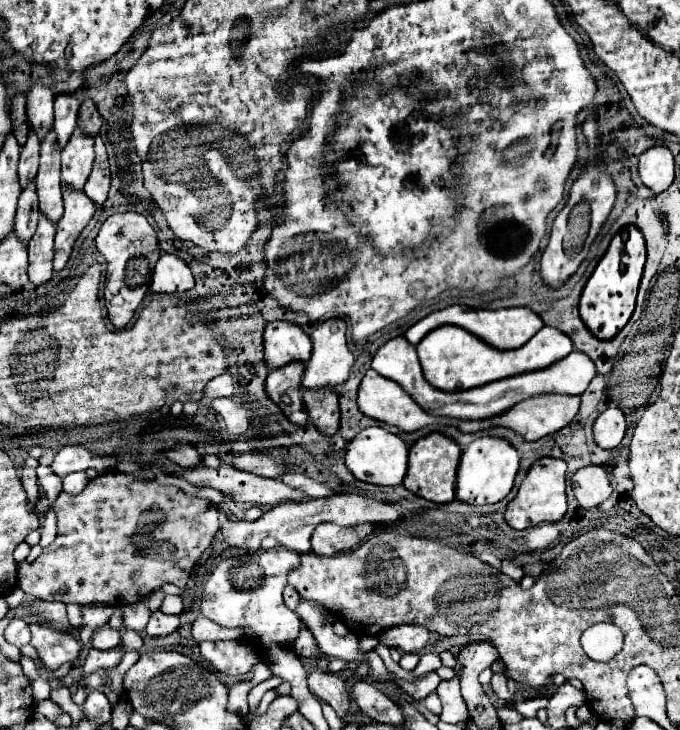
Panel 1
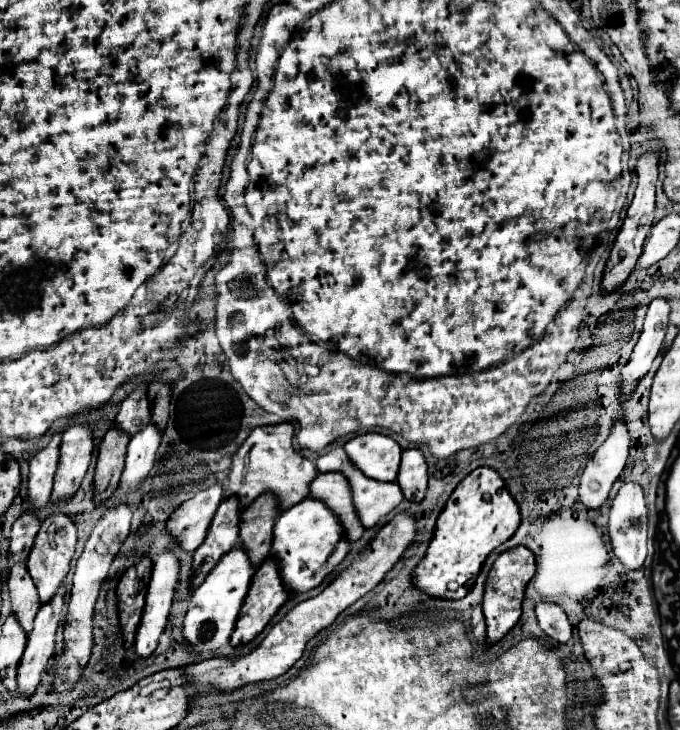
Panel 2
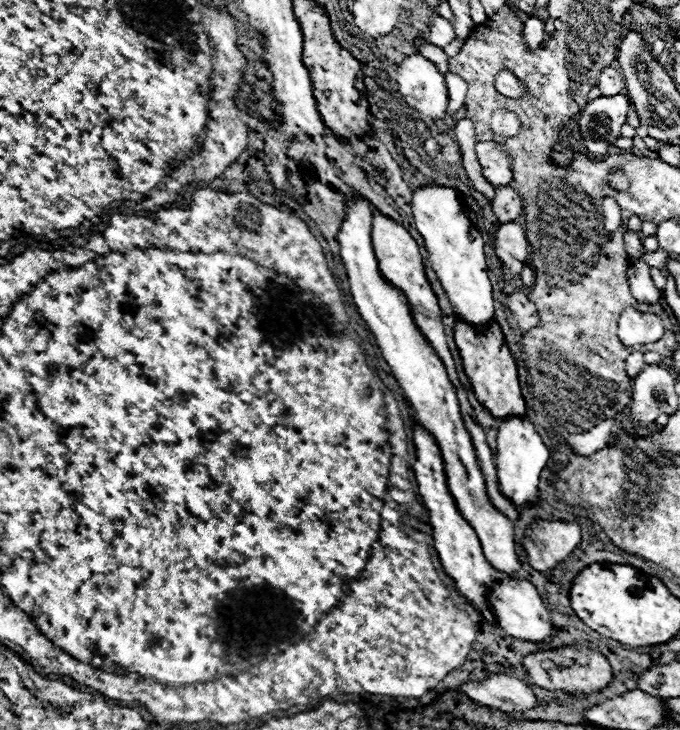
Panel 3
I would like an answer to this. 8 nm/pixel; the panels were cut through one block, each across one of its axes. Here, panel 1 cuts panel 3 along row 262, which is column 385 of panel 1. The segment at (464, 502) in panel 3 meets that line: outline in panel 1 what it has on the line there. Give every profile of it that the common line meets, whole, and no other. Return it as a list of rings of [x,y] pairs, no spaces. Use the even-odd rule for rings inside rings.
[[[392,338],[388,340],[372,358],[372,368],[386,376],[388,380],[394,380],[396,384],[402,386],[402,390],[426,412],[430,412],[432,416],[448,416],[448,418],[458,418],[458,420],[484,420],[490,416],[498,416],[498,412],[506,412],[506,408],[512,408],[514,404],[530,398],[530,396],[540,396],[540,394],[566,394],[566,396],[580,396],[588,384],[592,382],[592,378],[596,376],[596,368],[594,362],[582,354],[582,352],[572,352],[570,356],[558,360],[556,364],[544,368],[544,370],[536,370],[536,372],[526,372],[520,376],[512,376],[512,378],[504,378],[498,382],[490,382],[478,388],[470,388],[470,390],[462,390],[462,392],[442,392],[432,388],[424,376],[422,376],[422,368],[416,356],[416,348],[404,338]]]

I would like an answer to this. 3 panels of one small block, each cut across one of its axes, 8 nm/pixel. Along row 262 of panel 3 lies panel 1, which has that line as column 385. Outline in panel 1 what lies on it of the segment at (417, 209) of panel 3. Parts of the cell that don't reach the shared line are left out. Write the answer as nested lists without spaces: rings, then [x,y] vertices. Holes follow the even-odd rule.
[[[380,426],[366,428],[354,440],[348,442],[346,466],[354,474],[356,480],[378,484],[378,486],[396,486],[396,484],[402,484],[406,476],[408,446],[400,440],[400,436],[394,436]]]

